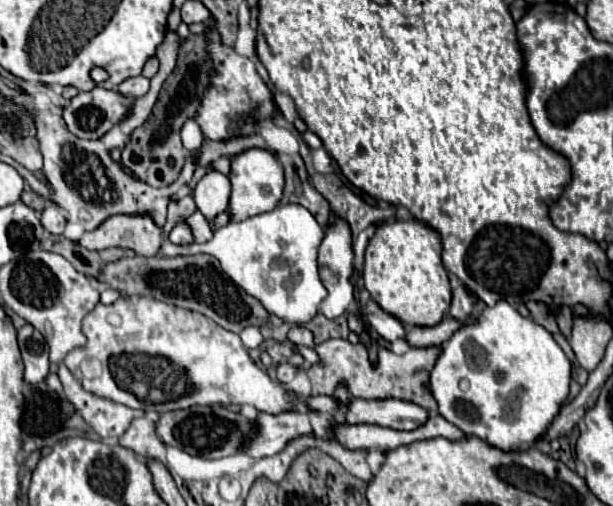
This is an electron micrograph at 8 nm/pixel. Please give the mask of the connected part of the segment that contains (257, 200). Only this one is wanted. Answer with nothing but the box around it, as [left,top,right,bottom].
[229,147,283,221]

